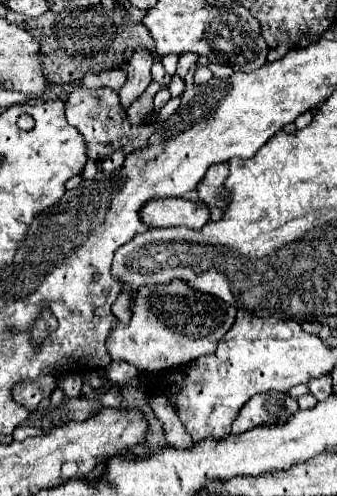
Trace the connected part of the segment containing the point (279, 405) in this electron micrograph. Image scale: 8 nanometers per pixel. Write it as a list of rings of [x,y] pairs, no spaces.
[[[261,393],[241,409],[233,423],[233,435],[255,429],[257,425],[283,425],[299,405],[287,393]]]

